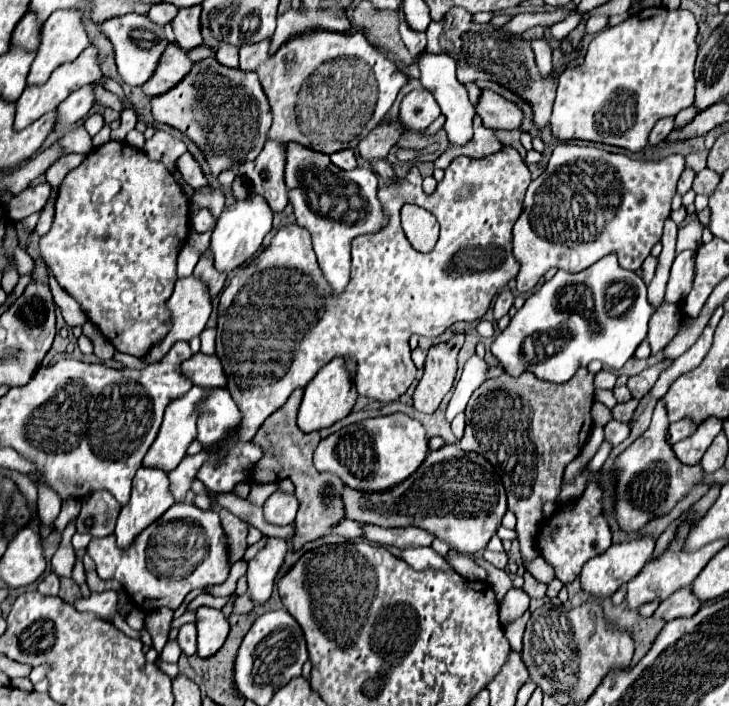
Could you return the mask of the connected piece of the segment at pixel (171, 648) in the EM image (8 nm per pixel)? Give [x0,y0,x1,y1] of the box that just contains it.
[160,641,182,663]

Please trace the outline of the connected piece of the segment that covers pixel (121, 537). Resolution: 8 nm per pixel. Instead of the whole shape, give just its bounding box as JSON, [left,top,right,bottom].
[116,467,174,547]

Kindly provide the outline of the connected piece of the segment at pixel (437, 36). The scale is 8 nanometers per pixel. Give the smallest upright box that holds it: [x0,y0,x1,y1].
[426,7,576,129]

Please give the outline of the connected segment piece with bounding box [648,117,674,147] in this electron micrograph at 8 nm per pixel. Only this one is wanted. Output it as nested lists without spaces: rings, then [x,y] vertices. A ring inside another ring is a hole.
[[[664,117],[662,121],[658,121],[658,123],[654,125],[652,133],[650,133],[648,143],[650,143],[652,147],[656,147],[658,143],[662,143],[662,141],[668,137],[668,133],[672,131],[672,125],[674,125],[674,119],[670,119],[670,117]]]

